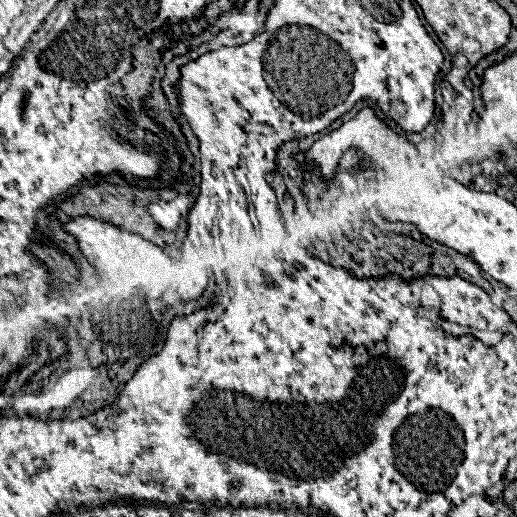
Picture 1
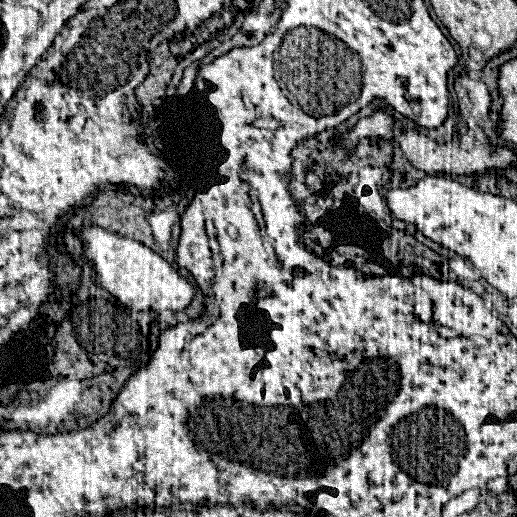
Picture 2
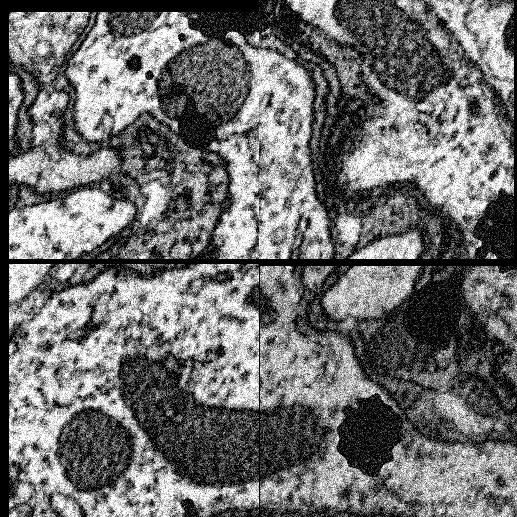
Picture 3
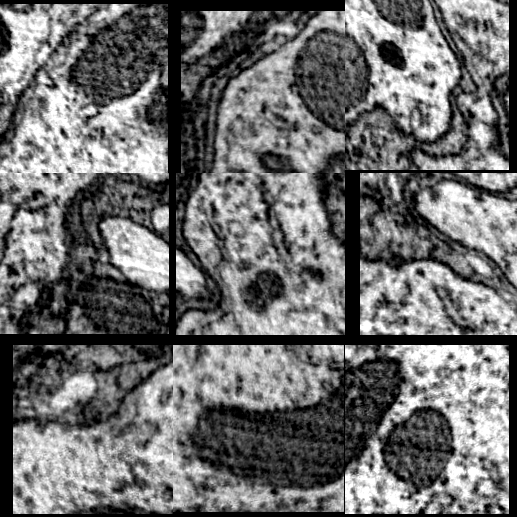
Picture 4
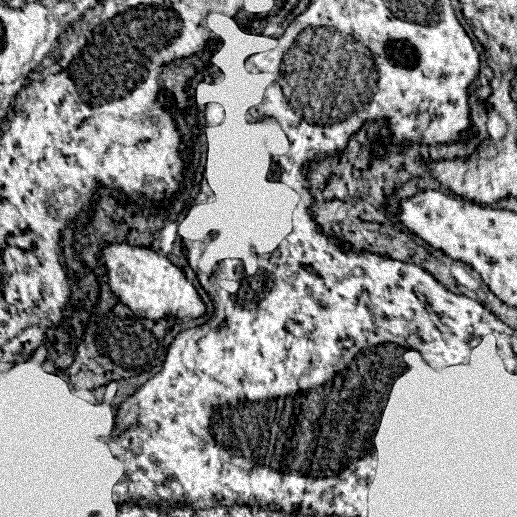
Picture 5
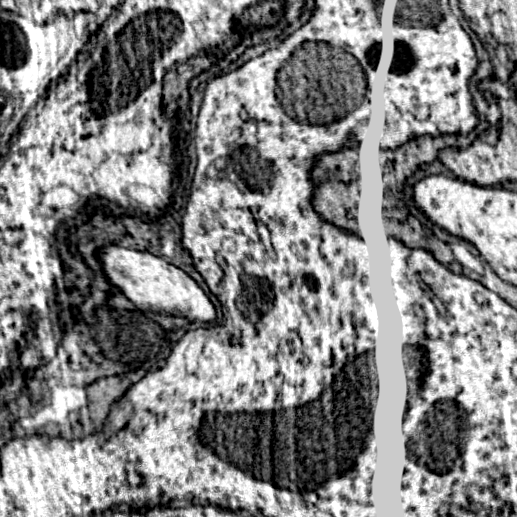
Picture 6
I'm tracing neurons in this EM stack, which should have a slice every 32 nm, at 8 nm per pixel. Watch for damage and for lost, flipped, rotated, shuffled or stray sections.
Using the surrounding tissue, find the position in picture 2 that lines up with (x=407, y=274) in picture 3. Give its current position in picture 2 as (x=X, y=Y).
(x=110, y=267)

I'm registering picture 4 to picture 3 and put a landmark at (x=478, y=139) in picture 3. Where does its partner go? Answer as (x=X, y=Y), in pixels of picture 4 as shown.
(x=40, y=134)

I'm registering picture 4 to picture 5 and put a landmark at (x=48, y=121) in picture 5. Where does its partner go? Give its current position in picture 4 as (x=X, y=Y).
(x=61, y=120)

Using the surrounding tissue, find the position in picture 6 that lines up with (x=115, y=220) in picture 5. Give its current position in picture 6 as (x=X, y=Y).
(x=106, y=223)

